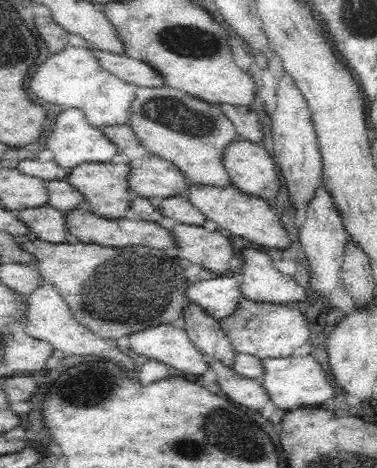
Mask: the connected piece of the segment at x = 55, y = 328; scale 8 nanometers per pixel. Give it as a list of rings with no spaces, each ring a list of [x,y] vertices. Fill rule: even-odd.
[[[45,281],[41,289],[33,291],[32,295],[29,295],[29,302],[31,302],[31,305],[29,305],[30,319],[27,322],[29,324],[29,334],[39,339],[47,340],[55,348],[61,349],[66,355],[79,355],[85,360],[101,359],[119,365],[119,367],[139,372],[139,365],[129,355],[125,355],[121,349],[117,349],[109,341],[109,338],[95,334],[95,332],[76,320],[76,315],[73,314],[69,302],[61,296],[61,292],[50,282]]]

